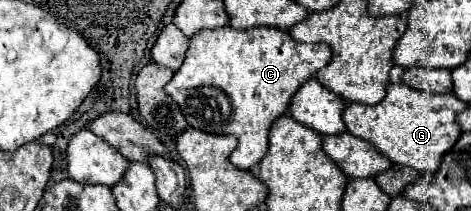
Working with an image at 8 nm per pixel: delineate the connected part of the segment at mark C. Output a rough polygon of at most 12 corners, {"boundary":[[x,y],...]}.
{"boundary":[[267,26],[201,30],[165,90],[191,128],[237,136],[251,170],[273,120],[329,62]]}

